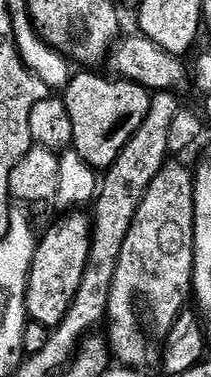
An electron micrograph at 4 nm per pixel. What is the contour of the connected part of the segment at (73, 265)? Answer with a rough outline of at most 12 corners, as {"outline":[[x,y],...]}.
{"outline":[[89,214],[62,219],[34,248],[26,314],[60,325],[90,252]]}

